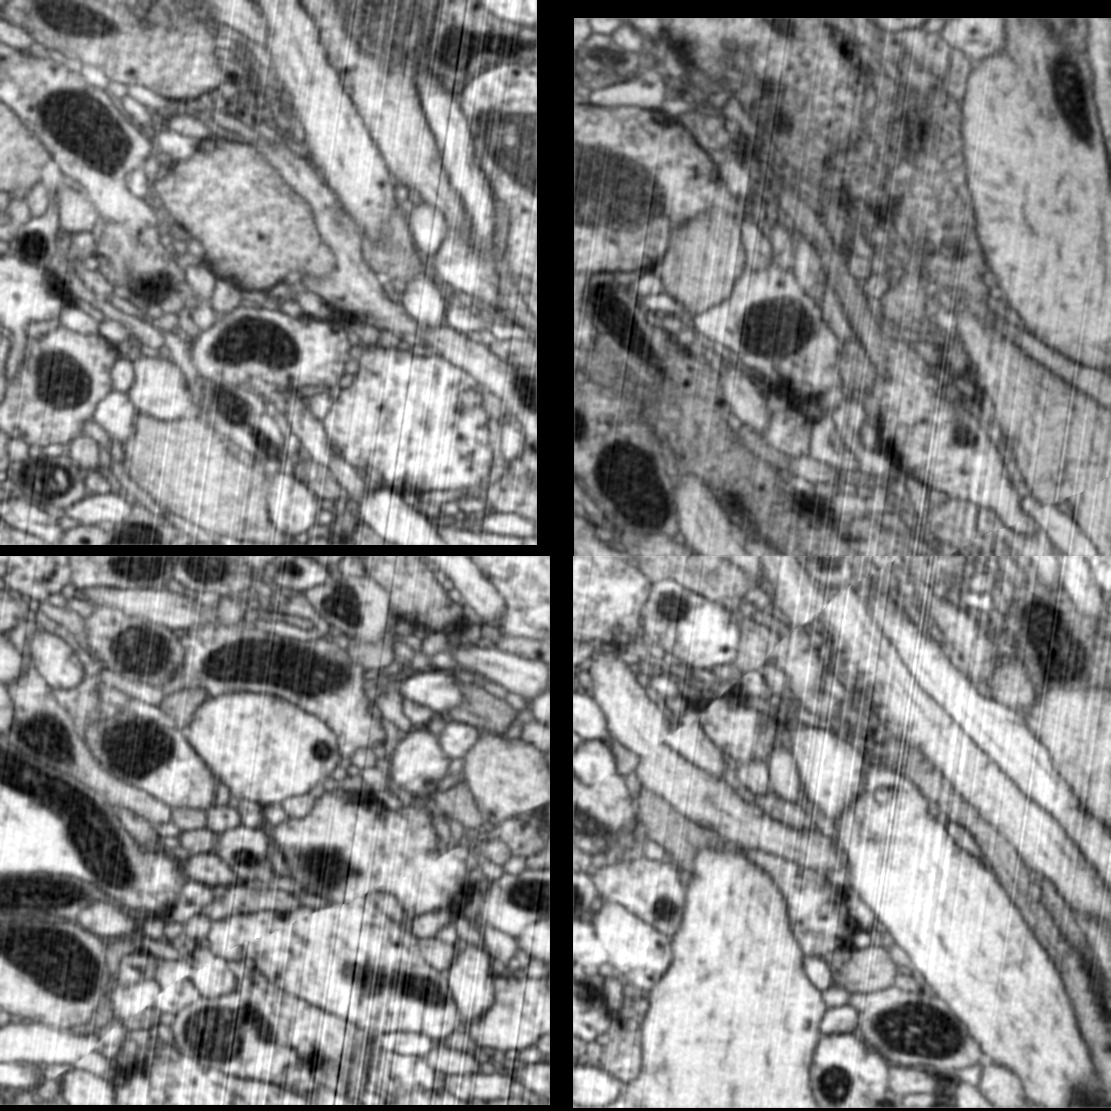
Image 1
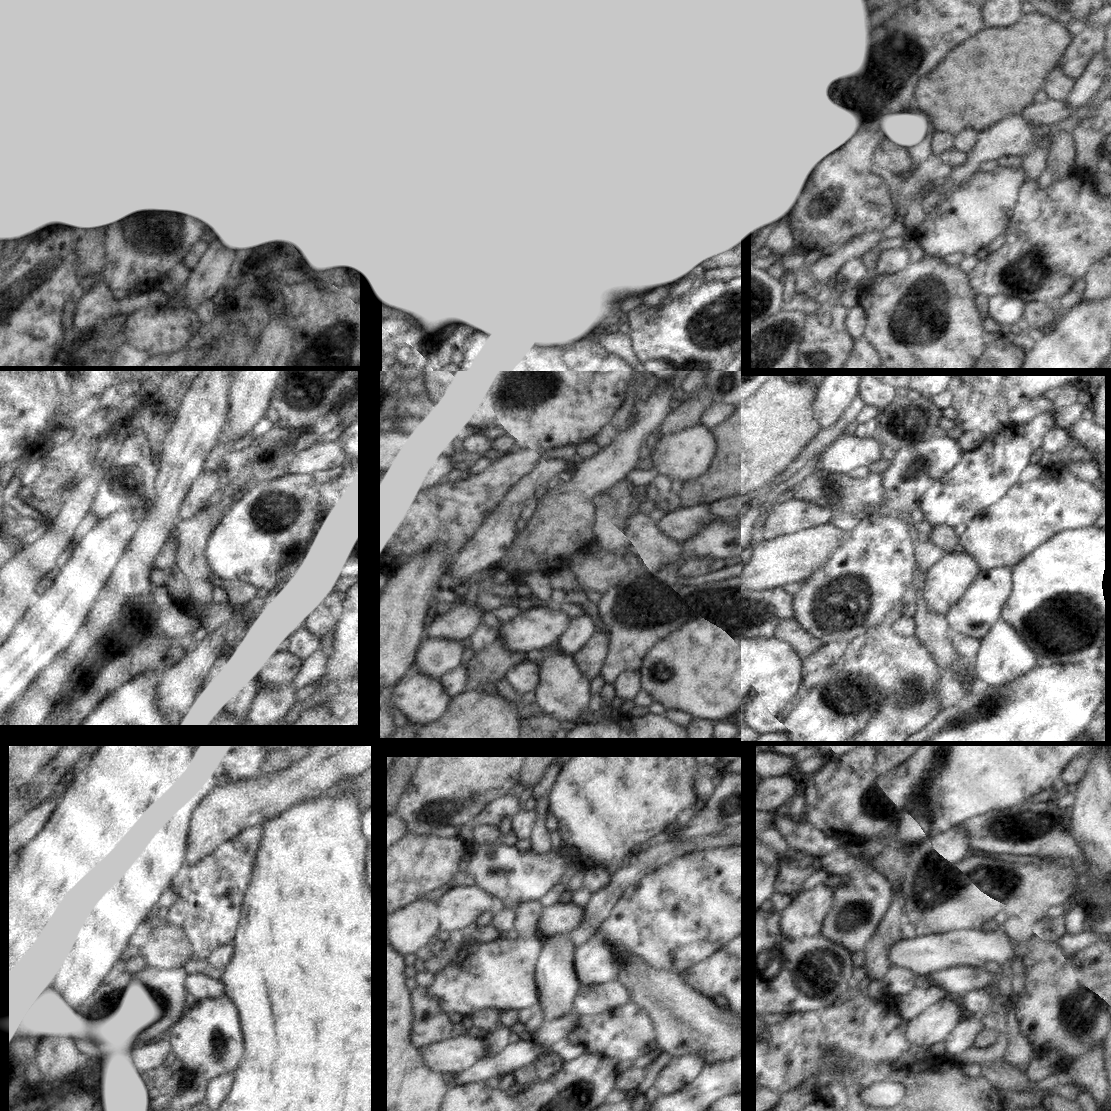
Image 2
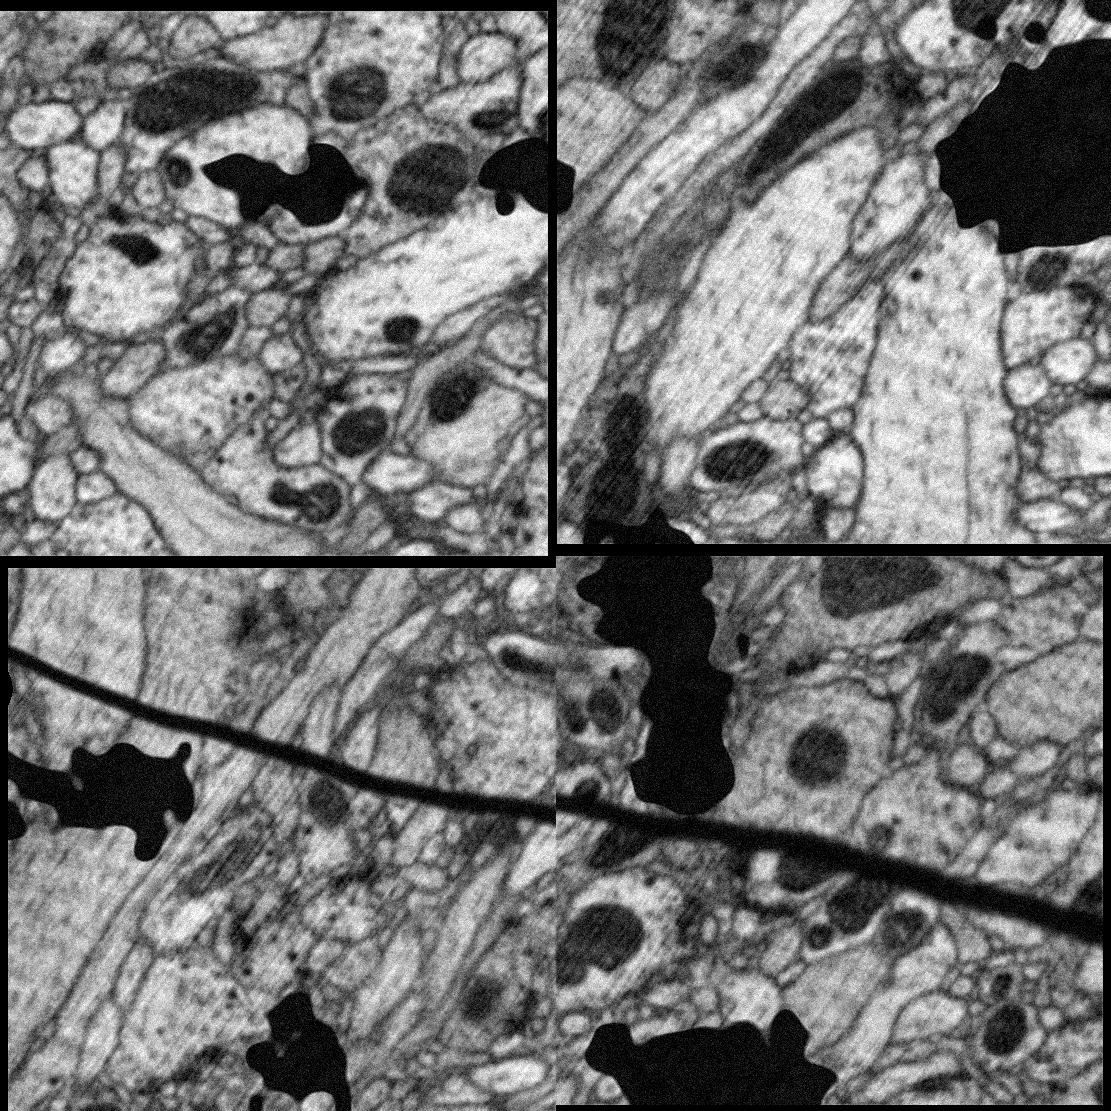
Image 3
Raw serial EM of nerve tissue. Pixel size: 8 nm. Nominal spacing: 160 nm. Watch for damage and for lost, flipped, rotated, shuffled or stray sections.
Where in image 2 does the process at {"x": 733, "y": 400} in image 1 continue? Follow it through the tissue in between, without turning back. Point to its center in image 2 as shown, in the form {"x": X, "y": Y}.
{"x": 205, "y": 281}

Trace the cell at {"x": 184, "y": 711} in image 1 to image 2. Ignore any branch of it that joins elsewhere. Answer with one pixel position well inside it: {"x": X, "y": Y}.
{"x": 791, "y": 631}

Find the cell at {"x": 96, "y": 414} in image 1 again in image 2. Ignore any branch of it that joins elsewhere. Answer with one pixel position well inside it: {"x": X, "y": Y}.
{"x": 839, "y": 389}

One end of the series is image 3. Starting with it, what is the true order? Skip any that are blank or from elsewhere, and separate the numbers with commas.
3, 2, 1

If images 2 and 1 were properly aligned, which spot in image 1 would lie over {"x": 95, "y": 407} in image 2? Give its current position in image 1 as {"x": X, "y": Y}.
{"x": 850, "y": 507}

